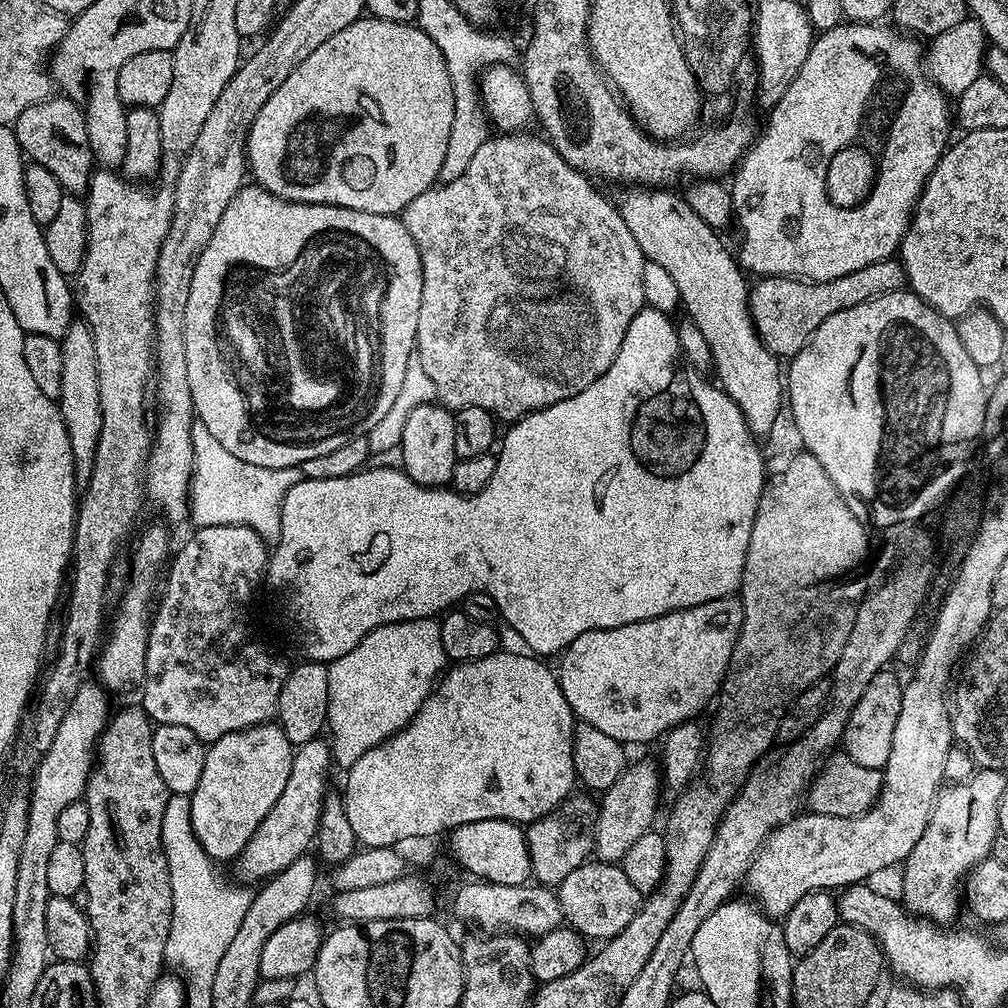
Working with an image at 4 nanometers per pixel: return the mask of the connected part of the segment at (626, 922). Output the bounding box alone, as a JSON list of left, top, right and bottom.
[555,862,642,942]

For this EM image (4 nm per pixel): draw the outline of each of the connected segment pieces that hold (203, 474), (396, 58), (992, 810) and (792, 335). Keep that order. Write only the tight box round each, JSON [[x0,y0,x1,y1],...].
[[188,422,302,546],[246,16,454,216],[902,770,1006,926],[748,259,905,358]]

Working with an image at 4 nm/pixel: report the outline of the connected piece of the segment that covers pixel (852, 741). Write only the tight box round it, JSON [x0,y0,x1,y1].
[843,670,904,770]

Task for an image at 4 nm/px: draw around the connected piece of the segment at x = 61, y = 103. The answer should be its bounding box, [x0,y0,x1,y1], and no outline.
[14,94,94,193]

